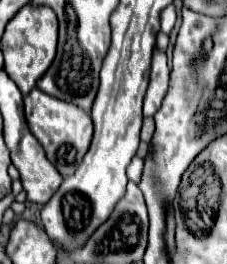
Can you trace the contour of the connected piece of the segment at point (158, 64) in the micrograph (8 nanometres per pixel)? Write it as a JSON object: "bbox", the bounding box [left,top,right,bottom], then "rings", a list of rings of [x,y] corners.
{"bbox":[143,46,169,116],"rings":[[[155,46],[153,62],[151,62],[151,80],[149,80],[149,88],[147,88],[145,102],[143,102],[143,116],[153,116],[159,110],[167,94],[167,86],[169,86],[167,54]]]}

